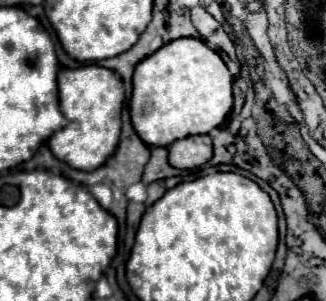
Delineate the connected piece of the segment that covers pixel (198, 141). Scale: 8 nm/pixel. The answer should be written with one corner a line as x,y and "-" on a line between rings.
208,134
176,140
170,148
170,164
180,170
190,170
206,164
212,158
212,140

